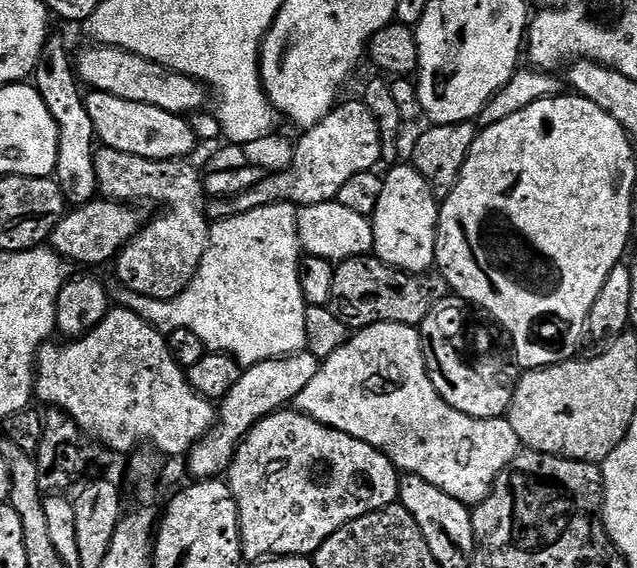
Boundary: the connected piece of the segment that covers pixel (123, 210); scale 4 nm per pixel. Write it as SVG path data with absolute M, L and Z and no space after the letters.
M96 199L76 205L64 213L61 223L57 223L49 238L50 248L54 249L64 261L79 265L103 265L114 262L119 250L133 240L145 224L142 208L131 203Z

